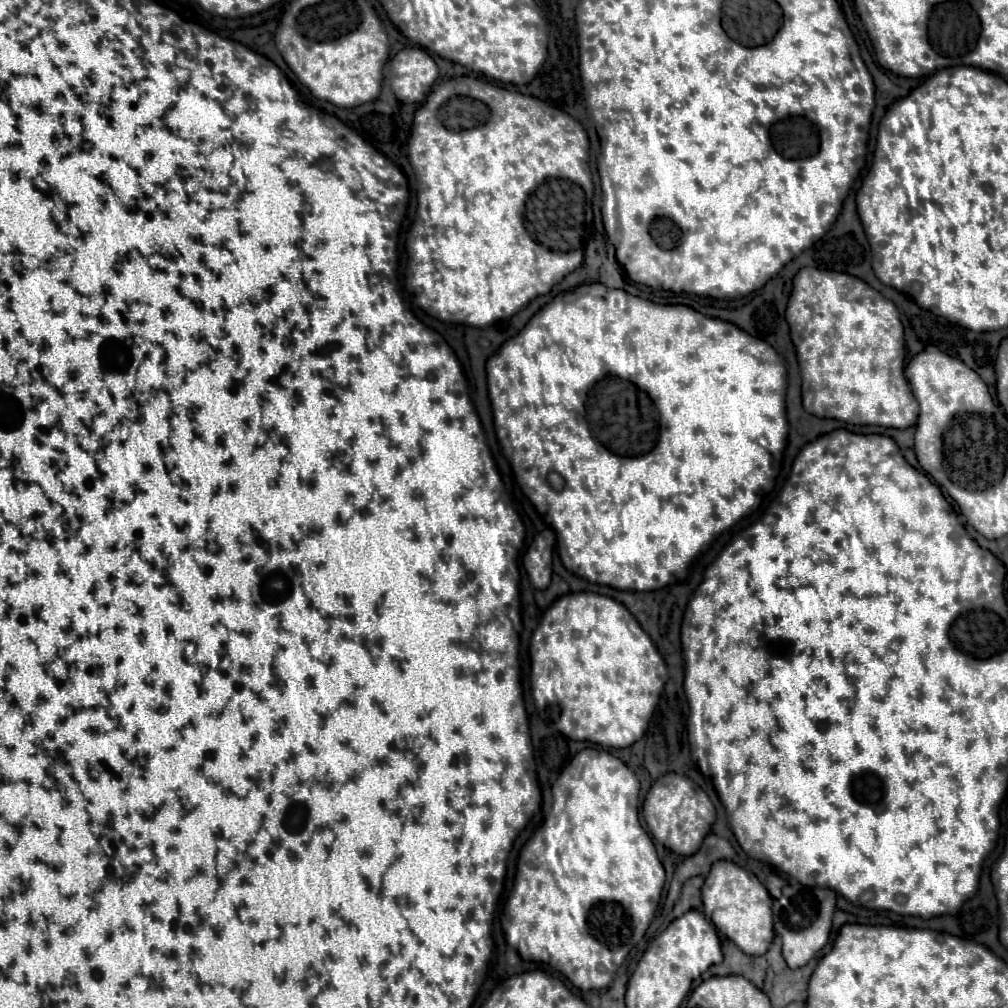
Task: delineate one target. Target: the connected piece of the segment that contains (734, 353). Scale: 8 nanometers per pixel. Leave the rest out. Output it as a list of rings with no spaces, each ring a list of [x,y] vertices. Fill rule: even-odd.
[[[600,282],[582,284],[554,297],[530,318],[514,338],[504,342],[498,354],[488,358],[486,372],[496,436],[500,444],[506,446],[506,456],[510,456],[514,476],[518,476],[522,492],[526,492],[538,512],[550,520],[564,566],[580,578],[618,590],[650,592],[676,580],[686,580],[690,568],[688,562],[706,550],[706,546],[710,546],[718,534],[732,528],[734,522],[752,514],[760,506],[764,488],[774,480],[780,454],[788,444],[789,423],[784,402],[787,389],[786,366],[770,344],[746,334],[732,322],[704,316],[690,306],[656,304],[632,296],[624,290],[608,288]],[[592,428],[598,428],[598,440],[594,438]],[[550,472],[558,472],[564,478],[562,490],[556,490],[548,484]]]

